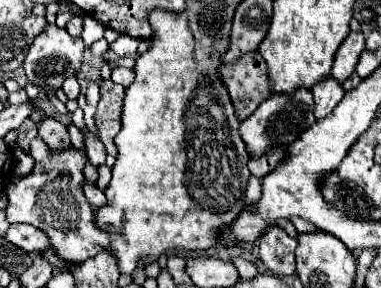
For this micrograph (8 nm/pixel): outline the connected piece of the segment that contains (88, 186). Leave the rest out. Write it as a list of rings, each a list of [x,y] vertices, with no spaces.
[[[85,179],[85,197],[89,199],[89,203],[91,203],[91,207],[97,207],[97,205],[103,205],[103,203],[107,203],[105,201],[105,193],[97,187],[97,183],[93,183],[93,181],[89,181],[89,179]]]

